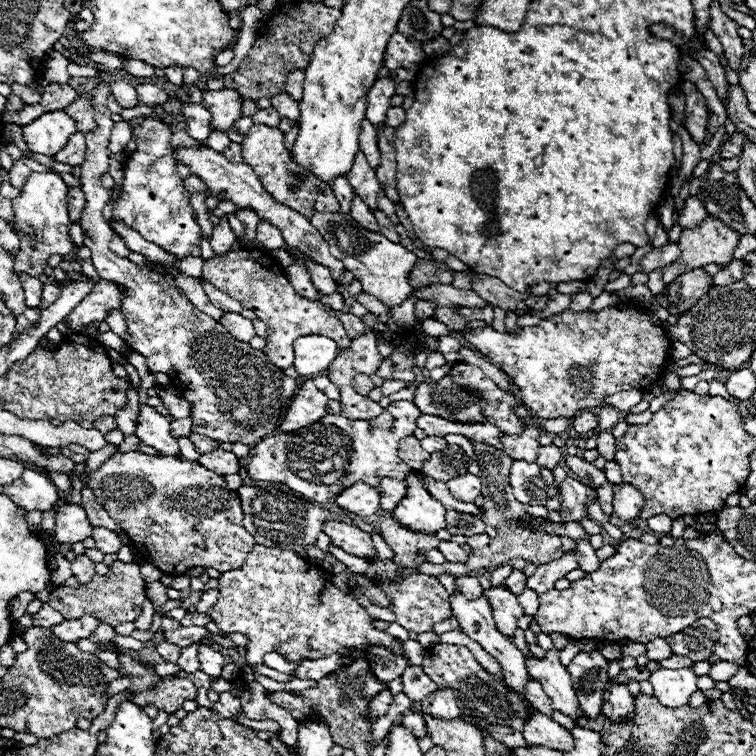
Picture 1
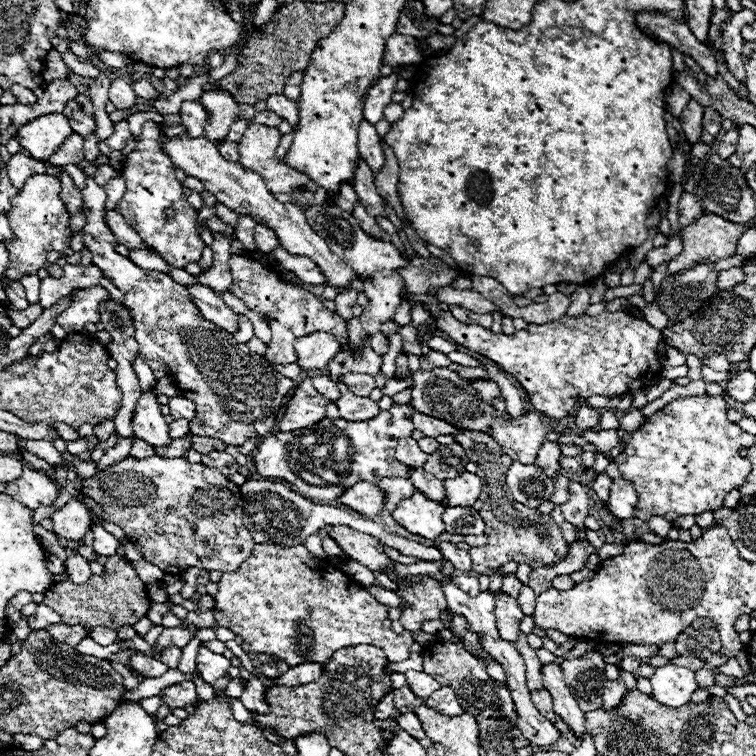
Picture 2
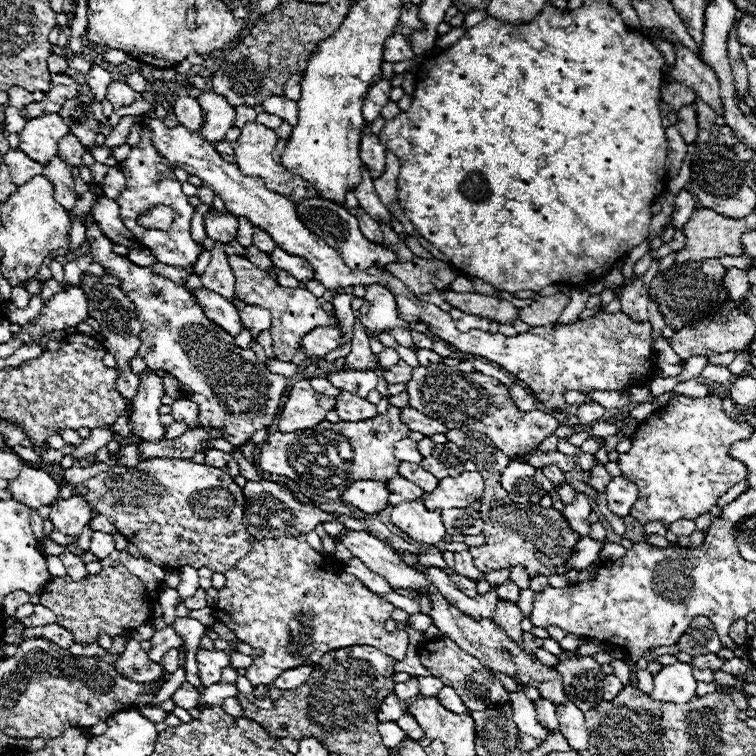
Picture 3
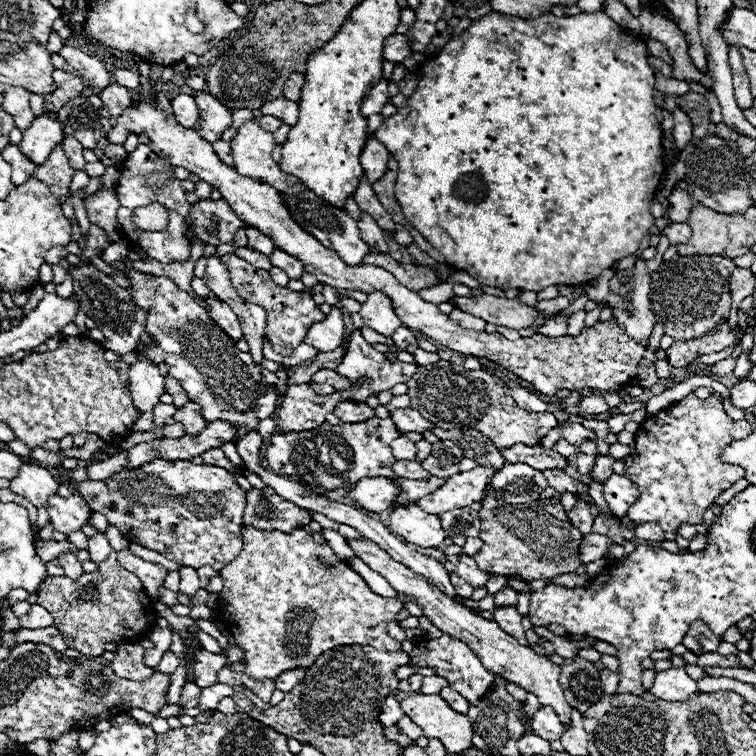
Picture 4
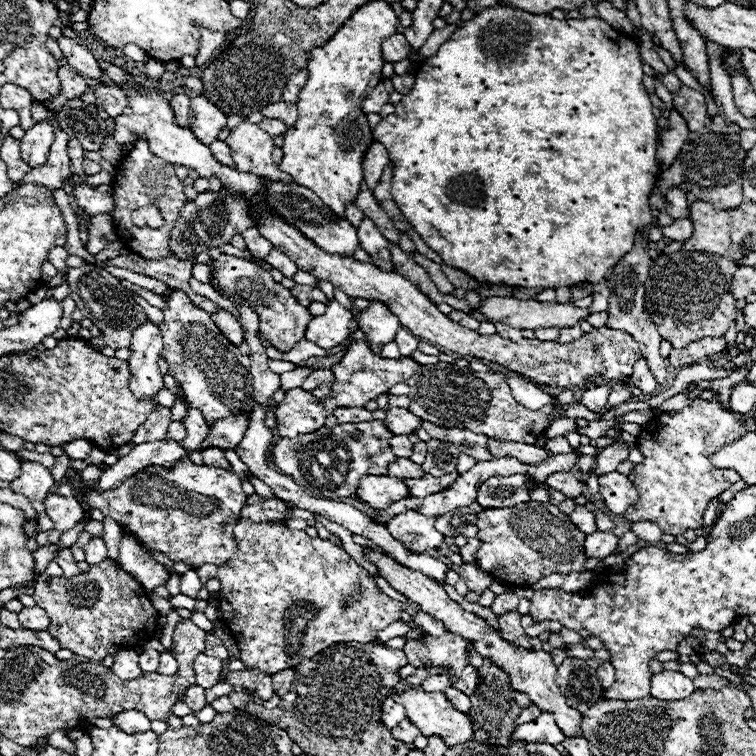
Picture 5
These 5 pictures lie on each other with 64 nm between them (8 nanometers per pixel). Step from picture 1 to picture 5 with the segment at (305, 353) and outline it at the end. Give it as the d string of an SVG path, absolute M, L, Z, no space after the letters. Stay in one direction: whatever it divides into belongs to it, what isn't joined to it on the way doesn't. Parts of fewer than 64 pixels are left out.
M336 300L328 302L328 310L322 316L310 320L306 328L306 340L314 342L324 350L332 350L350 334L350 320L354 312L340 306Z

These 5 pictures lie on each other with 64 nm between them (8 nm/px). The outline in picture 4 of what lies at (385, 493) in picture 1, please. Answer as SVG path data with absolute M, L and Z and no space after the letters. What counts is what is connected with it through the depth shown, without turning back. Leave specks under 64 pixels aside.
M398 478L396 480L398 488L400 488L400 494L396 496L394 500L394 506L396 504L402 504L402 502L416 502L420 498L424 498L426 494L434 492L434 488L440 488L442 486L442 478L430 478L430 480L402 480Z

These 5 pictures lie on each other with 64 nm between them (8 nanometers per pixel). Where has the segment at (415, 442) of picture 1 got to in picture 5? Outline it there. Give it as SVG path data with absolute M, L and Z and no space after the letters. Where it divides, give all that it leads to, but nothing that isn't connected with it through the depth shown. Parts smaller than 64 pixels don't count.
M394 436L390 438L390 446L396 458L410 458L414 444L408 440L408 436Z

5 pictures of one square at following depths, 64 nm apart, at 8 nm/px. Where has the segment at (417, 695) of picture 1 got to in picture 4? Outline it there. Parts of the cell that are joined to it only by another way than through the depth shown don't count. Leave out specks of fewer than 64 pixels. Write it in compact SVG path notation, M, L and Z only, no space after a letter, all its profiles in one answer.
M426 676L424 680L422 680L422 688L420 688L420 692L422 694L438 694L442 688L446 688L448 684L446 684L446 680L442 680L440 676Z

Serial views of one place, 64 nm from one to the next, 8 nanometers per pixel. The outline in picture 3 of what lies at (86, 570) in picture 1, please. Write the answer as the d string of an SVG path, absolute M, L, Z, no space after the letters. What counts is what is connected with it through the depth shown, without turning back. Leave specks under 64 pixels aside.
M64 552L64 554L60 554L60 558L62 558L62 562L64 562L66 570L68 570L68 576L70 576L72 580L82 580L82 578L88 576L86 564L82 562L80 556L74 556L72 552Z

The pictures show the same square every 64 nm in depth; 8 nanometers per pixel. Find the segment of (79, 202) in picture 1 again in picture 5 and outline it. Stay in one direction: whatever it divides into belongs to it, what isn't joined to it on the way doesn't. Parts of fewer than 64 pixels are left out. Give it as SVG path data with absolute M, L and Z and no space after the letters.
M50 120L54 122L54 126L58 128L58 136L54 138L54 144L50 146L50 152L48 152L48 162L40 168L32 168L22 184L42 184L50 190L60 190L64 186L66 180L70 180L72 176L72 170L70 170L70 160L68 160L68 154L66 154L66 142L68 142L68 136L66 132L62 132L62 128L58 126L56 120Z

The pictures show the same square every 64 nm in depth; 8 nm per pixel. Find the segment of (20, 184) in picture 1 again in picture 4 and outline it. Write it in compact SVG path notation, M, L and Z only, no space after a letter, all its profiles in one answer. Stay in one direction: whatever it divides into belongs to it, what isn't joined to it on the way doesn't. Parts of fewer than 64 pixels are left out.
M8 144L8 146L2 150L2 156L4 156L4 160L12 166L12 180L14 180L16 186L26 184L26 182L32 178L32 174L36 172L36 164L30 162L30 160L20 152L18 146Z

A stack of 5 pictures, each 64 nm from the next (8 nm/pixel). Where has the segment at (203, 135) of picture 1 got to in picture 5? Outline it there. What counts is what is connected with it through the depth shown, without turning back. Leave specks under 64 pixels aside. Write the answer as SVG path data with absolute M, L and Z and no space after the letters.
M176 94L172 100L170 100L170 106L174 110L174 120L176 124L182 124L182 126L188 126L190 124L190 96L186 94Z

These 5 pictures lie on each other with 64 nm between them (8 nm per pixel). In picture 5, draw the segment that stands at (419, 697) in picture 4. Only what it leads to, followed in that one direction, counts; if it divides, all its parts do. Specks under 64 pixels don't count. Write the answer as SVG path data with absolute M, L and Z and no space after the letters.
M408 688L404 692L392 694L394 700L398 700L398 704L404 706L406 716L420 728L422 736L440 736L448 748L454 748L458 744L464 744L468 740L472 740L472 724L470 724L470 716L466 716L464 712L458 712L442 692L424 692L422 688Z

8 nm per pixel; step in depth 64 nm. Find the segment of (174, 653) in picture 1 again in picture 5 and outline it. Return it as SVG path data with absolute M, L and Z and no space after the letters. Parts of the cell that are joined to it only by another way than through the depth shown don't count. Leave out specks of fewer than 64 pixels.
M162 652L160 654L160 666L158 672L164 676L174 676L178 672L178 660L170 654L170 652Z

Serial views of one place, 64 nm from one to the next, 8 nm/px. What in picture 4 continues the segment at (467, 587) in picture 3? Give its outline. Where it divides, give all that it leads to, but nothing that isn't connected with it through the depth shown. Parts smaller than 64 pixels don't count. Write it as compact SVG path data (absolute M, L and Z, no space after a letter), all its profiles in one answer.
M450 572L450 580L452 580L452 584L454 584L454 588L456 588L456 592L458 592L460 596L464 596L464 598L470 598L470 596L472 596L474 588L472 588L466 580L462 580L456 572Z

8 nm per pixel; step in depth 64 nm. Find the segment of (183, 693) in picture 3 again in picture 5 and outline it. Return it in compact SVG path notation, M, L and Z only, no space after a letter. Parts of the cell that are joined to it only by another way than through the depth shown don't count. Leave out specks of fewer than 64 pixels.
M192 684L190 688L186 688L184 692L184 702L194 710L202 710L206 706L206 696L204 696L204 688L198 688L196 684Z

